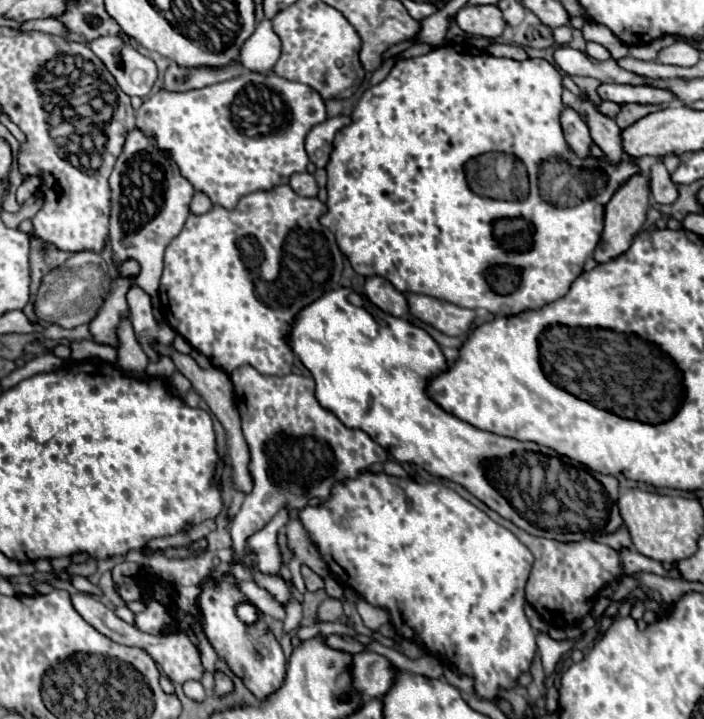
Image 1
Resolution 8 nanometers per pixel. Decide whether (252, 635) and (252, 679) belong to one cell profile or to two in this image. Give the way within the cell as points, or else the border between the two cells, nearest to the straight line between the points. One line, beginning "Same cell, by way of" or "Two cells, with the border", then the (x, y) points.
Same cell, by way of (253, 673)

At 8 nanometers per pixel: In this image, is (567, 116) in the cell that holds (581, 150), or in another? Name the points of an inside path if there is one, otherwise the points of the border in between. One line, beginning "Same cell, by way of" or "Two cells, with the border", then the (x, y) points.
Same cell, by way of (567, 128)

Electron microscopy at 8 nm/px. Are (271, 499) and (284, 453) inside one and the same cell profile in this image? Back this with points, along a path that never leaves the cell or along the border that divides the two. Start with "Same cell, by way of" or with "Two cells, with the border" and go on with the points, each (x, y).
Same cell, by way of (284, 477)

